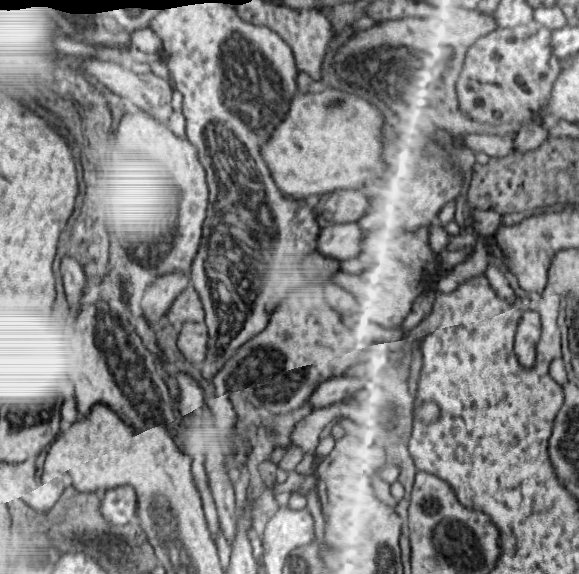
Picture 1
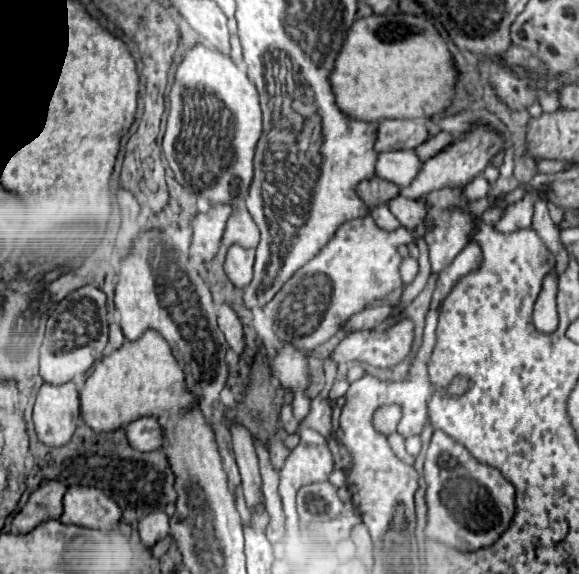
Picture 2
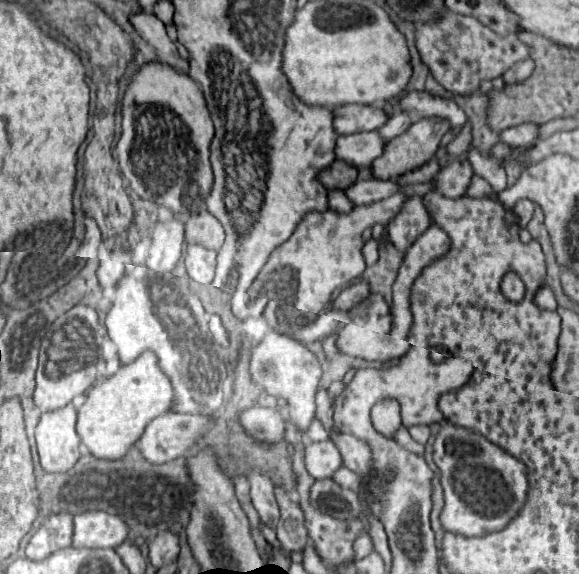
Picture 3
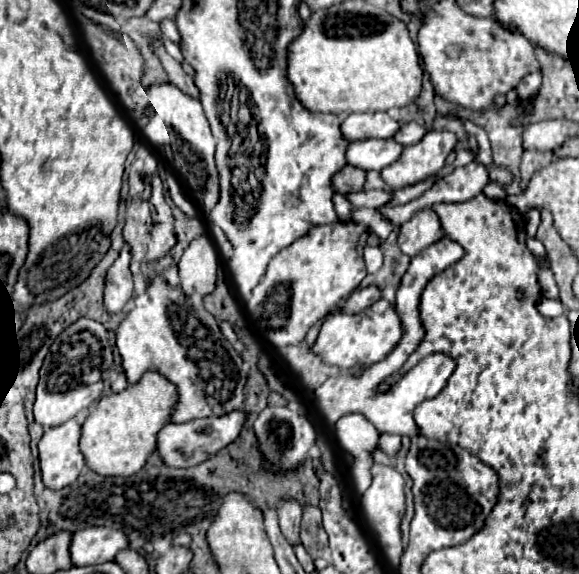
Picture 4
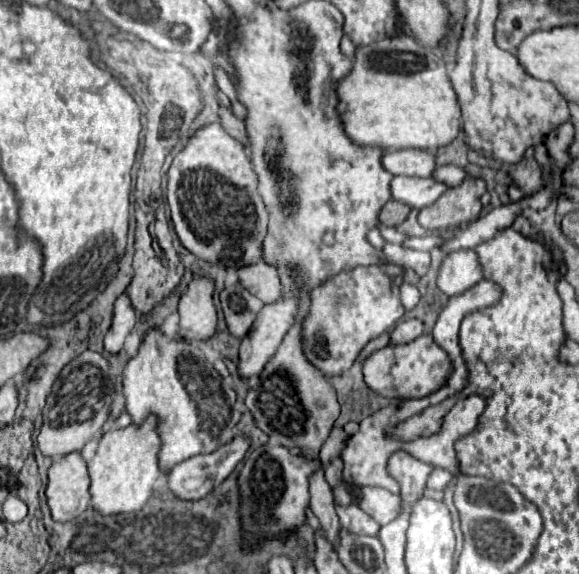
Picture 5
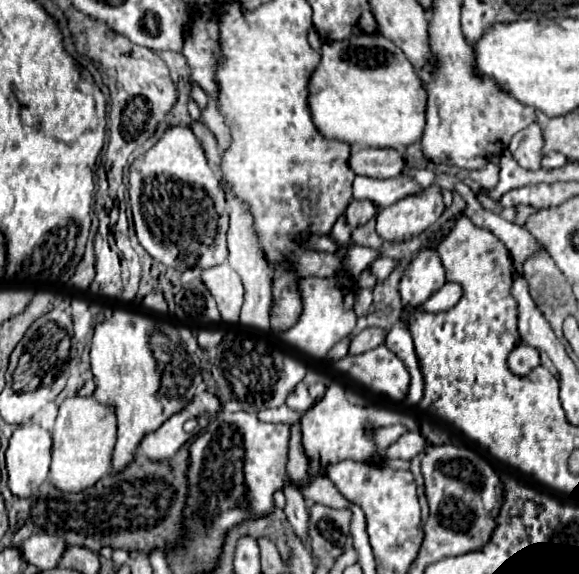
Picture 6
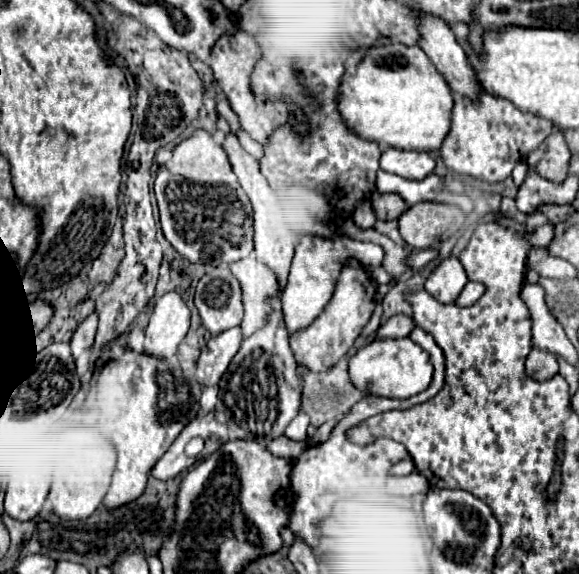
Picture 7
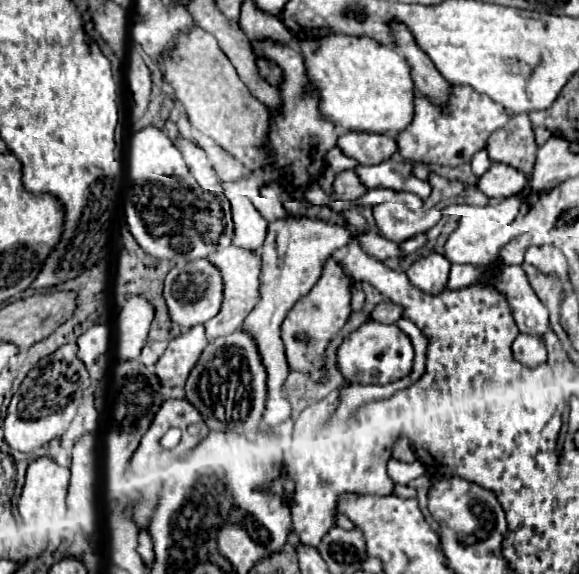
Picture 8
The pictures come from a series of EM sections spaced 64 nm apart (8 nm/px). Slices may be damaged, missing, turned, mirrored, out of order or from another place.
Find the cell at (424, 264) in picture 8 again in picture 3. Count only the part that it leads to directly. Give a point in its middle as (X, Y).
(405, 229)

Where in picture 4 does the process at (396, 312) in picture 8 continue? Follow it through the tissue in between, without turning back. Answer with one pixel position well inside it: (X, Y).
(361, 301)

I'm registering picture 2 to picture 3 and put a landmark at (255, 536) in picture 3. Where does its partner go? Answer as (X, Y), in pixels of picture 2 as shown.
(240, 533)

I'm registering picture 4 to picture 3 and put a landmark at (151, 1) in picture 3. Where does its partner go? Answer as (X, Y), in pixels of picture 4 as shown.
(150, 12)

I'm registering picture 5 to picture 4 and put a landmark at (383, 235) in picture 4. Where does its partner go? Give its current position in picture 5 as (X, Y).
(417, 274)

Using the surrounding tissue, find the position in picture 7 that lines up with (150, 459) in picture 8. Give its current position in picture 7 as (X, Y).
(177, 463)

